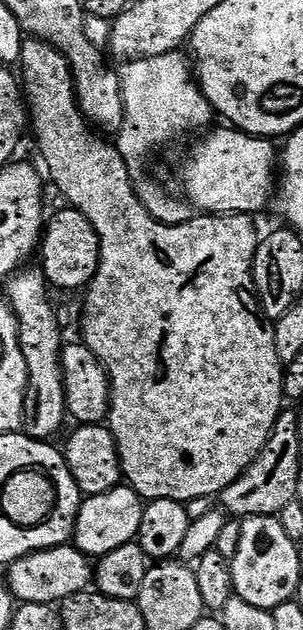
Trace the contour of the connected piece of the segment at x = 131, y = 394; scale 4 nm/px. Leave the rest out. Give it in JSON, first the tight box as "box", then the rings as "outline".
{"box":[19,39,286,503],"outline":[[[27,39],[27,40],[26,40],[26,41],[25,41],[25,42],[24,42],[24,43],[23,43],[23,47],[22,47],[22,48],[21,48],[21,60],[20,60],[20,62],[19,62],[19,81],[20,81],[20,84],[21,84],[21,85],[22,85],[22,86],[23,86],[23,97],[24,97],[24,100],[25,100],[25,101],[26,101],[26,102],[27,102],[27,117],[28,117],[28,120],[29,120],[29,121],[30,121],[30,122],[31,122],[31,133],[32,133],[32,129],[33,129],[33,133],[34,133],[34,135],[35,135],[35,136],[37,136],[37,149],[38,149],[38,151],[39,151],[39,152],[41,152],[41,157],[42,157],[42,159],[43,159],[43,160],[45,160],[45,169],[46,169],[46,170],[45,170],[45,169],[44,169],[44,172],[45,172],[45,173],[46,173],[46,174],[47,174],[47,177],[48,177],[48,173],[47,173],[47,172],[49,172],[49,177],[50,177],[50,179],[51,179],[51,180],[53,180],[53,181],[54,181],[54,183],[55,183],[55,184],[57,184],[57,189],[58,189],[58,191],[59,191],[59,192],[61,192],[61,193],[62,193],[62,195],[63,195],[63,196],[65,196],[65,197],[66,197],[66,199],[67,199],[67,200],[69,200],[69,201],[66,201],[66,202],[68,202],[68,204],[69,204],[69,205],[70,205],[70,206],[72,206],[72,208],[74,208],[74,209],[77,209],[77,210],[79,210],[79,212],[81,212],[81,213],[82,213],[82,214],[83,214],[83,215],[87,215],[87,219],[88,219],[88,220],[89,220],[89,222],[90,222],[90,223],[91,223],[91,227],[95,227],[95,235],[99,235],[99,243],[100,243],[100,244],[101,244],[101,258],[100,258],[100,259],[99,259],[99,267],[98,267],[98,268],[97,268],[97,270],[96,270],[96,271],[95,271],[95,275],[94,275],[94,276],[93,276],[93,279],[92,279],[92,281],[90,281],[90,282],[89,282],[89,284],[88,284],[88,286],[87,286],[87,288],[86,288],[86,289],[85,289],[85,290],[84,290],[84,293],[83,293],[83,296],[85,296],[85,310],[83,310],[83,311],[82,311],[82,313],[81,313],[81,333],[82,333],[82,335],[83,335],[83,336],[85,336],[85,337],[82,337],[82,338],[83,338],[83,344],[85,344],[85,346],[87,346],[87,348],[88,348],[88,349],[90,349],[90,350],[91,350],[91,351],[92,351],[92,352],[93,352],[93,353],[94,353],[94,354],[95,354],[95,356],[97,356],[97,357],[98,357],[98,359],[99,359],[99,360],[100,360],[100,361],[101,361],[101,365],[102,365],[102,367],[103,367],[103,368],[104,368],[104,369],[105,369],[105,370],[106,370],[106,371],[107,371],[107,375],[108,375],[108,376],[109,376],[109,416],[108,416],[108,418],[107,418],[107,424],[108,424],[108,426],[109,426],[109,429],[110,429],[110,430],[111,430],[111,432],[112,432],[112,433],[113,433],[113,438],[114,438],[114,439],[115,439],[115,443],[116,443],[116,444],[117,444],[117,450],[118,450],[118,451],[119,451],[119,459],[120,459],[120,460],[121,460],[121,471],[122,471],[122,474],[123,474],[123,477],[124,477],[124,480],[125,480],[125,481],[126,481],[126,482],[127,482],[127,484],[128,484],[128,486],[129,486],[129,488],[131,488],[131,489],[133,489],[133,490],[134,490],[134,491],[135,491],[135,492],[136,492],[136,493],[137,493],[137,494],[139,494],[139,495],[140,495],[140,496],[141,496],[141,497],[142,497],[142,499],[144,499],[144,500],[145,500],[145,501],[146,501],[146,502],[151,502],[151,501],[158,501],[158,500],[159,500],[159,499],[171,499],[171,500],[172,500],[172,501],[179,501],[179,502],[182,502],[182,503],[186,503],[186,502],[187,502],[187,501],[189,501],[189,500],[193,500],[193,499],[199,499],[199,498],[200,498],[200,497],[208,497],[208,498],[210,498],[210,499],[213,499],[213,498],[216,498],[216,497],[217,497],[217,496],[218,496],[218,495],[219,495],[219,494],[220,494],[220,493],[221,493],[221,492],[222,492],[222,491],[223,491],[223,490],[225,490],[225,488],[226,488],[226,487],[228,487],[228,485],[230,485],[230,484],[231,484],[231,483],[235,483],[235,482],[236,482],[236,481],[237,481],[237,480],[238,480],[238,479],[239,479],[239,478],[241,478],[241,476],[242,476],[242,475],[243,475],[243,471],[247,471],[247,467],[251,467],[251,463],[252,463],[252,462],[253,462],[253,460],[254,460],[254,459],[256,459],[256,458],[257,458],[257,457],[258,457],[258,455],[259,455],[259,454],[261,454],[261,452],[262,452],[262,451],[263,451],[263,450],[264,450],[264,449],[265,449],[265,445],[266,445],[266,443],[268,443],[268,442],[269,442],[269,436],[271,436],[271,435],[272,435],[272,434],[273,434],[273,428],[274,428],[274,427],[275,427],[275,423],[276,423],[276,422],[277,422],[277,420],[278,420],[278,419],[279,419],[279,415],[280,415],[280,414],[281,414],[281,410],[282,410],[282,408],[283,408],[283,406],[284,406],[284,405],[285,405],[285,404],[286,404],[286,401],[285,401],[285,377],[284,377],[284,375],[283,375],[283,374],[281,374],[281,369],[283,369],[283,362],[281,362],[281,360],[280,360],[280,359],[279,359],[279,355],[278,355],[278,354],[277,354],[277,352],[276,352],[276,351],[275,351],[275,335],[274,335],[274,334],[273,334],[273,325],[272,325],[272,324],[270,324],[270,322],[269,322],[269,321],[268,321],[268,320],[267,320],[267,318],[266,318],[266,316],[265,316],[265,314],[264,314],[264,313],[262,313],[262,311],[261,311],[261,303],[260,303],[260,301],[258,301],[258,299],[257,299],[257,295],[256,295],[256,292],[255,292],[255,290],[254,290],[254,288],[253,288],[253,256],[254,256],[254,255],[255,255],[255,251],[256,251],[256,250],[257,250],[257,242],[258,242],[258,240],[259,240],[259,233],[256,233],[256,231],[255,231],[255,230],[253,230],[253,221],[254,221],[254,218],[253,218],[253,217],[252,217],[252,216],[249,216],[249,215],[246,215],[246,214],[243,214],[243,213],[230,213],[230,214],[228,214],[228,215],[193,215],[193,216],[190,216],[190,218],[189,218],[189,220],[187,220],[187,221],[184,221],[184,222],[183,222],[183,223],[179,223],[179,224],[178,224],[178,225],[164,225],[164,224],[163,224],[163,223],[159,223],[159,222],[158,222],[158,221],[157,221],[157,220],[156,220],[156,219],[154,219],[154,218],[153,218],[153,216],[152,216],[152,215],[151,215],[151,214],[150,214],[150,213],[149,213],[149,212],[148,212],[148,211],[147,211],[147,207],[143,207],[143,203],[142,203],[142,202],[141,202],[141,201],[140,201],[140,199],[138,199],[138,197],[137,197],[137,191],[136,191],[136,188],[135,188],[135,177],[134,177],[134,174],[132,174],[132,173],[130,173],[130,172],[129,172],[129,168],[128,168],[128,167],[127,167],[127,163],[126,163],[126,162],[125,162],[125,160],[124,160],[124,159],[123,159],[123,155],[122,155],[122,154],[121,154],[121,152],[120,152],[120,151],[118,151],[118,149],[117,149],[117,146],[116,146],[116,144],[114,144],[114,142],[113,142],[113,141],[112,141],[112,140],[109,140],[109,141],[104,141],[104,139],[103,139],[103,138],[101,138],[101,137],[104,137],[104,136],[102,136],[102,134],[101,134],[101,133],[100,133],[100,132],[98,132],[98,130],[97,130],[97,129],[96,129],[96,128],[94,128],[94,126],[92,126],[92,125],[90,125],[90,124],[89,124],[89,122],[88,122],[88,121],[86,121],[86,120],[85,120],[85,118],[84,118],[84,117],[82,117],[82,115],[81,115],[81,112],[80,112],[80,111],[79,111],[79,107],[78,107],[78,106],[77,106],[77,95],[76,95],[76,93],[74,93],[74,91],[73,91],[73,71],[72,71],[72,68],[71,68],[71,66],[70,66],[70,64],[69,64],[69,60],[68,60],[68,59],[67,59],[67,58],[66,58],[66,57],[65,57],[65,56],[64,56],[64,55],[62,55],[62,54],[61,54],[61,53],[60,53],[60,52],[59,52],[59,50],[57,50],[57,49],[56,49],[56,48],[55,48],[55,47],[51,47],[51,46],[50,46],[50,45],[48,45],[48,44],[47,44],[47,42],[46,42],[46,41],[39,41],[39,40],[36,40],[36,39]]]}

